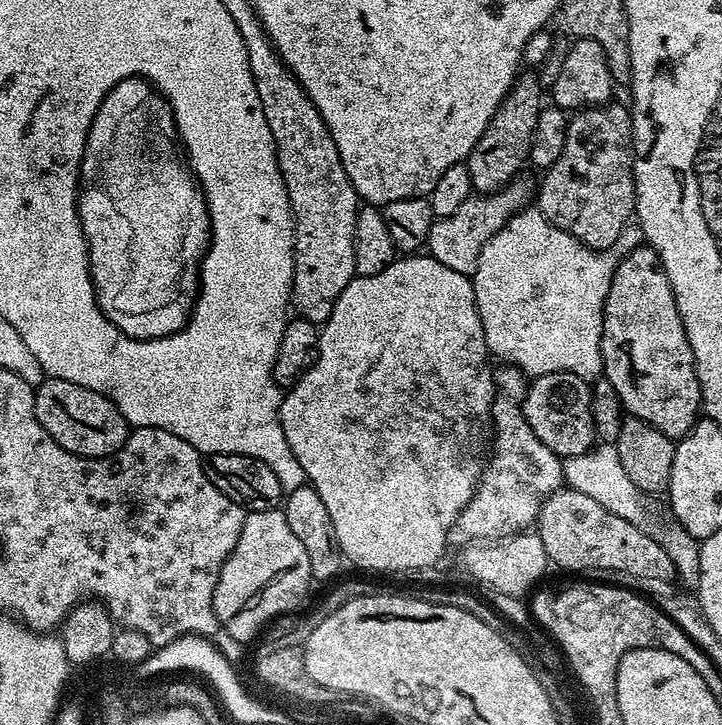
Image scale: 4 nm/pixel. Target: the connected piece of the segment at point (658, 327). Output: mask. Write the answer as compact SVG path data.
M641 246L626 254L610 282L602 326L602 376L617 390L623 411L662 430L672 441L688 435L702 412L694 354L656 251Z

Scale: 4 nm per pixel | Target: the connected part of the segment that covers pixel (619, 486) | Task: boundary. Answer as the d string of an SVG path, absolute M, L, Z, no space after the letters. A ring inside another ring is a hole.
M597 443L586 454L574 454L563 461L564 484L569 488L578 490L578 494L586 494L586 498L594 498L602 510L610 510L610 514L618 514L618 518L626 518L638 530L656 534L662 541L664 549L670 554L670 558L676 564L676 576L679 583L685 589L695 590L700 577L700 545L686 530L679 526L671 526L661 533L658 531L660 524L656 521L656 516L652 513L652 508L648 505L649 497L630 482L630 477L626 474L626 469L622 467L622 462L618 459L618 450L615 443Z

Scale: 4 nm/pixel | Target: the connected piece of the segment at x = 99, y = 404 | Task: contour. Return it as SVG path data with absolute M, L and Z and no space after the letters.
M48 378L35 389L35 394L36 417L42 430L46 430L58 446L74 454L89 458L111 456L128 440L130 425L122 418L118 406L94 390L86 390L86 386Z

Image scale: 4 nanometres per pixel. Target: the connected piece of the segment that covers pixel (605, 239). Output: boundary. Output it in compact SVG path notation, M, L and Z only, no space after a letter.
M617 102L597 104L595 108L579 109L569 119L566 146L562 158L543 173L544 181L538 184L538 207L542 215L554 226L566 230L586 246L607 250L614 246L618 234L633 219L636 211L636 183L634 182L634 145L632 143L632 114Z

